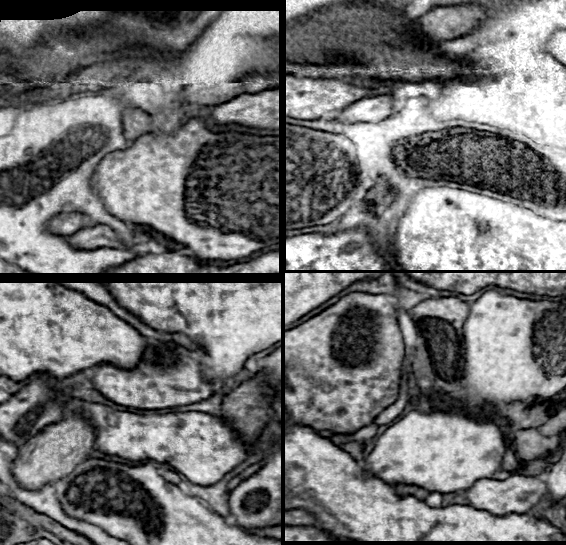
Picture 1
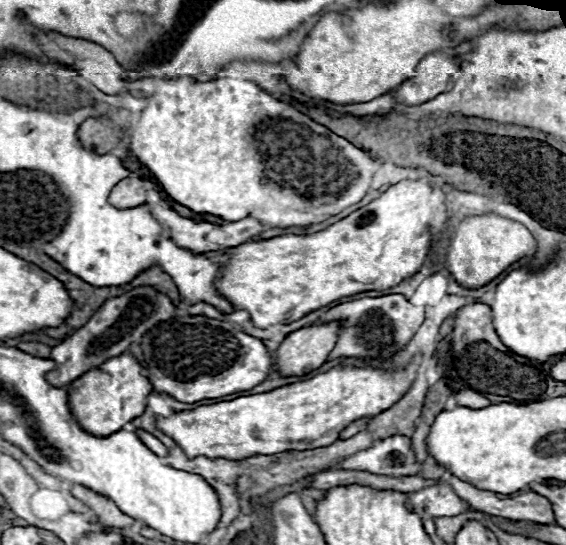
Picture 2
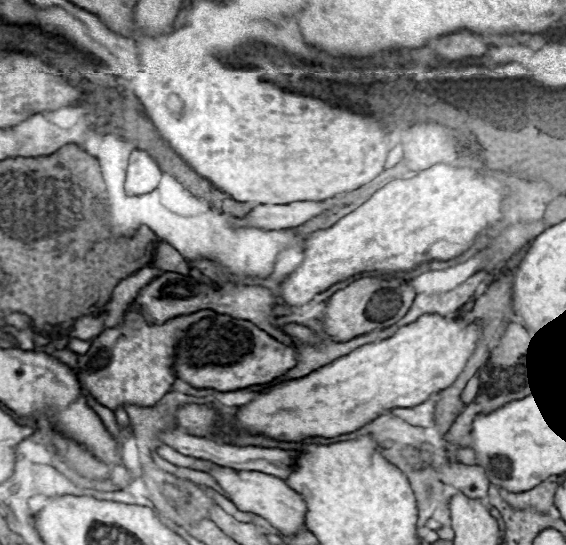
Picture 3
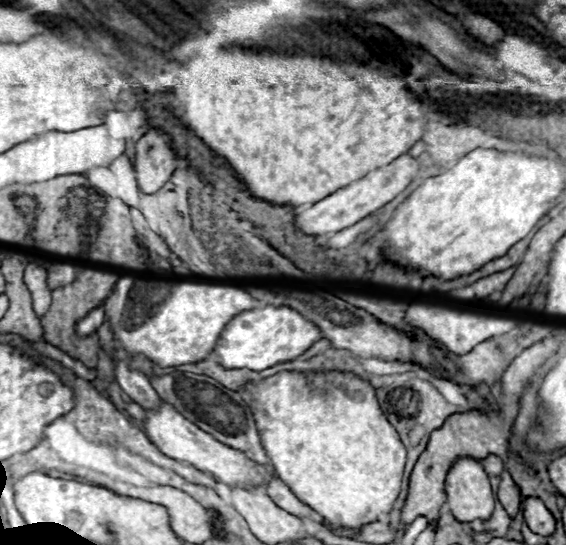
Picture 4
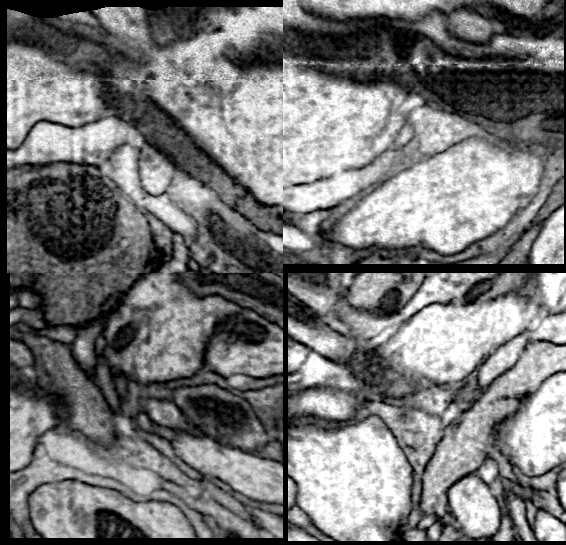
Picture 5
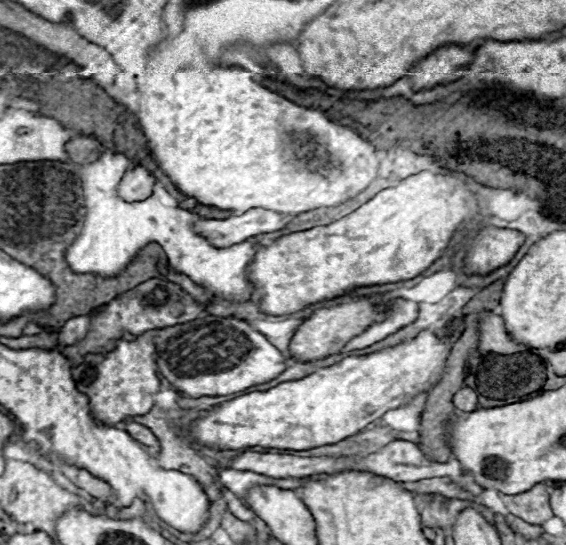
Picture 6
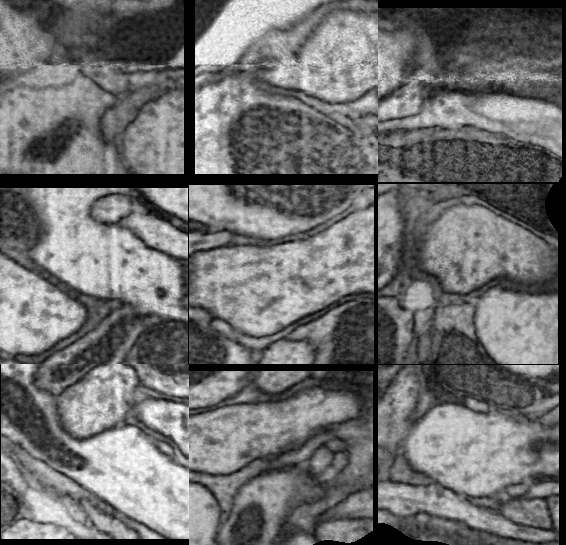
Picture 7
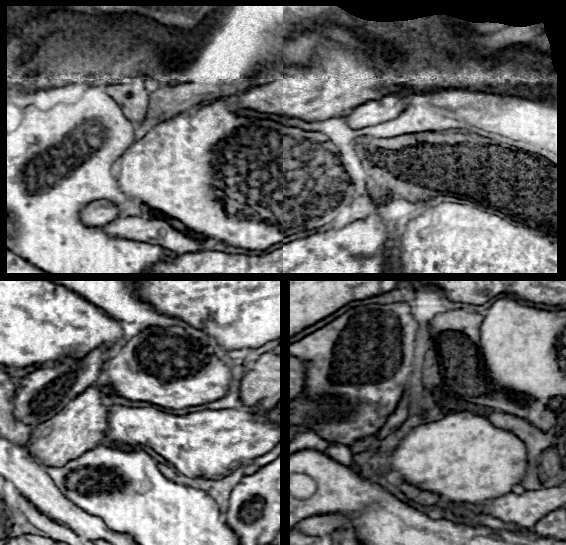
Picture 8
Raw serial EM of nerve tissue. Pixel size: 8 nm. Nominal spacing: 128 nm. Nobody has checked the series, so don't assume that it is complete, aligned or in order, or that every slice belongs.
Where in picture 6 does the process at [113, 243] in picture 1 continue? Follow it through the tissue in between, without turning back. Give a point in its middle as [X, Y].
[222, 234]

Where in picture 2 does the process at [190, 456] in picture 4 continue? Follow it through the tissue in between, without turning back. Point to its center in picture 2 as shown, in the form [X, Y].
[297, 537]

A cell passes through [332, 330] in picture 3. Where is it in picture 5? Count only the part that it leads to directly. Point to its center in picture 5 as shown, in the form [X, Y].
[370, 286]

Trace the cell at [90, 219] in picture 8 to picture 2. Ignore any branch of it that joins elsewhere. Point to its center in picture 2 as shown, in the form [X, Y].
[130, 192]

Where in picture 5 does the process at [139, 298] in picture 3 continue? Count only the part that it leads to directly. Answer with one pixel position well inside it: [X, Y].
[272, 297]

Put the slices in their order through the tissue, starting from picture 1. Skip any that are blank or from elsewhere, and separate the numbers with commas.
1, 8, 7, 2, 6, 3, 5, 4

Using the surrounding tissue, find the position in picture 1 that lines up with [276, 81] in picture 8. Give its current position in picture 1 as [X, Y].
[265, 85]

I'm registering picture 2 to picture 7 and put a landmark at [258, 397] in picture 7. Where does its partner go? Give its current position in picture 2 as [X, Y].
[263, 390]

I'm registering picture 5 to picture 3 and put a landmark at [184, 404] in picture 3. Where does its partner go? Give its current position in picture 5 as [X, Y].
[194, 396]

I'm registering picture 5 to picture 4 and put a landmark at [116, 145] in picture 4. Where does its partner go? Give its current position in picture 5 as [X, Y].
[125, 139]

